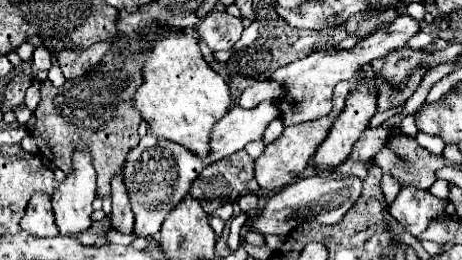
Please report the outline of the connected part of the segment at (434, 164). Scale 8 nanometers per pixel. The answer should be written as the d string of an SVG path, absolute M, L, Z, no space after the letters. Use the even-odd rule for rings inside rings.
M423 148L413 152L413 156L403 156L403 158L411 164L411 168L407 172L393 170L391 174L399 180L399 184L409 184L421 190L429 190L429 186L437 180L435 172L445 166L441 156L427 156Z

